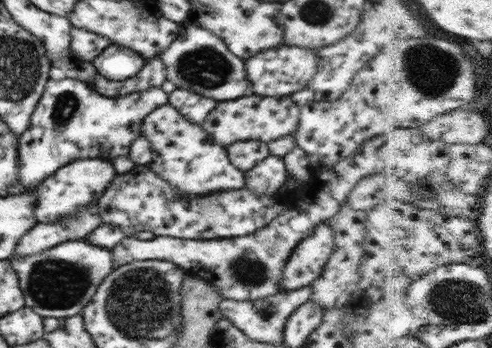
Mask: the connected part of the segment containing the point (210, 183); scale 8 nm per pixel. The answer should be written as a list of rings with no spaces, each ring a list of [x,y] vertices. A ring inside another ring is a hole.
[[[170,104],[150,112],[142,122],[141,137],[148,138],[153,149],[153,159],[144,168],[159,175],[187,197],[199,197],[220,191],[234,191],[244,187],[244,173],[230,164],[226,148],[216,142],[201,124],[190,122]]]

